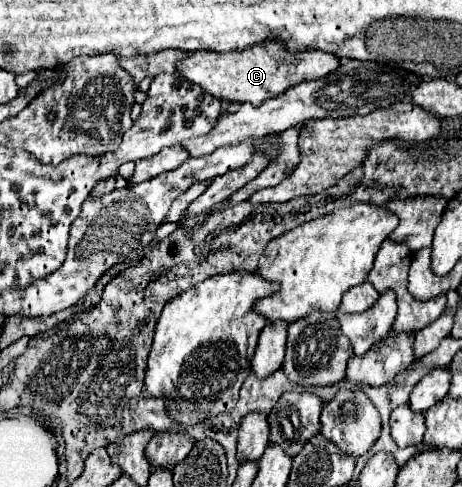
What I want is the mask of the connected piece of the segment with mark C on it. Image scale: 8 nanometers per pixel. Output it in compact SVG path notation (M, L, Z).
M270 40L270 44L256 44L254 48L246 48L242 52L238 50L194 52L186 56L182 62L178 62L178 72L220 100L262 104L268 98L280 96L294 84L306 82L306 78L322 78L328 72L334 72L338 68L338 60L340 58L330 56L330 52L316 52L316 50L302 50L290 54L282 50L280 44L274 44L274 40Z

